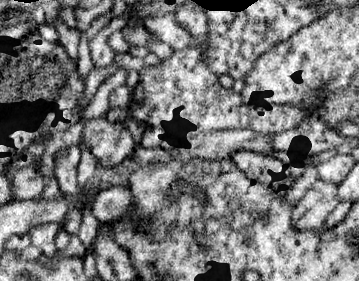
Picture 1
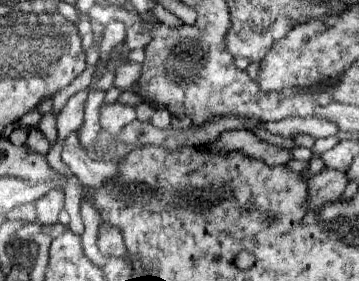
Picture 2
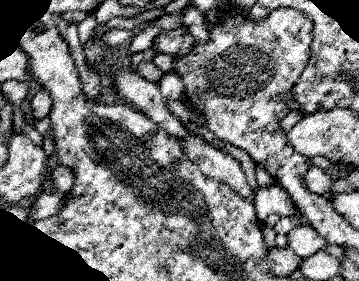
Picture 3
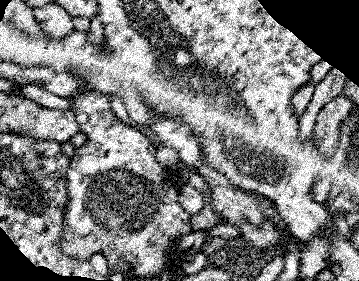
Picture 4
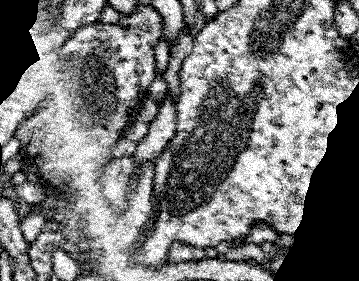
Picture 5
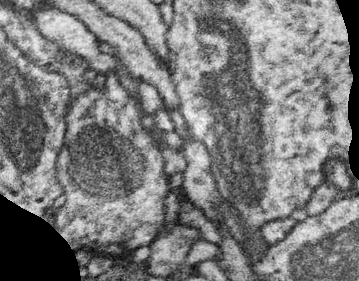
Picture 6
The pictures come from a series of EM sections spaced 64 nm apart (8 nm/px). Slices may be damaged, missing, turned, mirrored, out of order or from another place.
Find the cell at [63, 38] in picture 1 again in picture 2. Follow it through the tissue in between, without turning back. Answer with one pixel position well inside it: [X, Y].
[86, 30]

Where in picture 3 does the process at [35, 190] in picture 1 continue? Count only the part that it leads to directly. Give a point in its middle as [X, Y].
[85, 29]

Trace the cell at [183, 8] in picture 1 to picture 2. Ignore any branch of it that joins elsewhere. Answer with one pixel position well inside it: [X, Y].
[188, 70]

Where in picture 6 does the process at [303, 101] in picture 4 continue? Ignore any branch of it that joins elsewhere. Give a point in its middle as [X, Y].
[337, 173]

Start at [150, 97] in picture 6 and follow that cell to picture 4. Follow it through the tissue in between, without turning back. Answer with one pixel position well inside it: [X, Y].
[119, 108]

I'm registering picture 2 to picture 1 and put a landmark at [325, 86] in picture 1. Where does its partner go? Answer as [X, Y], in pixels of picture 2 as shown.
[335, 75]

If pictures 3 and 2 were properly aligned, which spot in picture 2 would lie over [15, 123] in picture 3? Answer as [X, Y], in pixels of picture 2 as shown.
[44, 235]

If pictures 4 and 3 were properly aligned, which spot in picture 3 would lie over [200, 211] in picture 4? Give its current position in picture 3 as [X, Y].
[158, 76]

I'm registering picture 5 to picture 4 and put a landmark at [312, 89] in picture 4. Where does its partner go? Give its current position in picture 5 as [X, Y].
[265, 233]

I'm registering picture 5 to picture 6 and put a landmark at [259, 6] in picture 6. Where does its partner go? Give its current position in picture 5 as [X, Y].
[300, 60]

